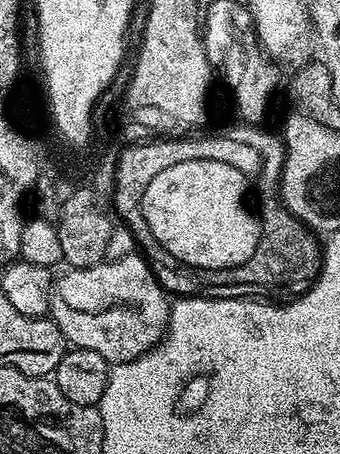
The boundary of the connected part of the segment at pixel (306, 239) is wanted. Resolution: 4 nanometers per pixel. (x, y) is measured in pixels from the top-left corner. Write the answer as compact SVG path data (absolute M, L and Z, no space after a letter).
M279 203L268 204L264 213L259 213L260 237L258 246L246 262L242 262L236 268L199 268L183 264L174 254L168 252L168 285L164 291L173 297L181 296L205 296L211 300L218 298L263 298L268 302L288 302L293 298L299 298L313 287L316 277L320 275L322 263L322 244L315 232L304 224L296 216L292 215L287 208Z

